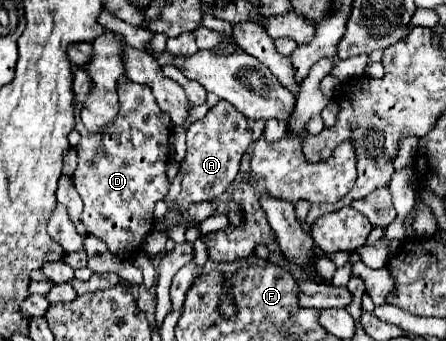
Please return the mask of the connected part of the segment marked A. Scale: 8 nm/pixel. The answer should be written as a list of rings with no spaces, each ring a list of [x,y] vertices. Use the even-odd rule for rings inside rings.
[[[219,101],[215,107],[207,111],[203,119],[191,123],[187,131],[187,155],[181,161],[181,173],[183,173],[181,193],[171,207],[189,209],[189,205],[193,203],[209,201],[223,195],[235,181],[235,175],[239,171],[239,161],[245,149],[249,147],[251,141],[257,141],[257,137],[261,137],[263,127],[265,121],[249,121],[227,101]]]

